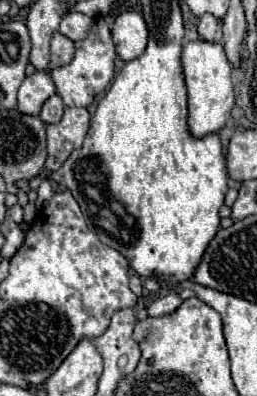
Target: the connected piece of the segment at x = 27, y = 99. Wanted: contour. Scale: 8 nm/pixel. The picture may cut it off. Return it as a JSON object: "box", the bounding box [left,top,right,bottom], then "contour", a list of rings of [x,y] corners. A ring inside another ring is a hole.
{"box":[19,70,55,116],"contour":[[[35,70],[31,72],[23,84],[19,86],[19,110],[23,114],[31,114],[31,116],[37,116],[43,102],[55,92],[55,84],[53,84],[53,78],[49,74],[49,70]]]}

